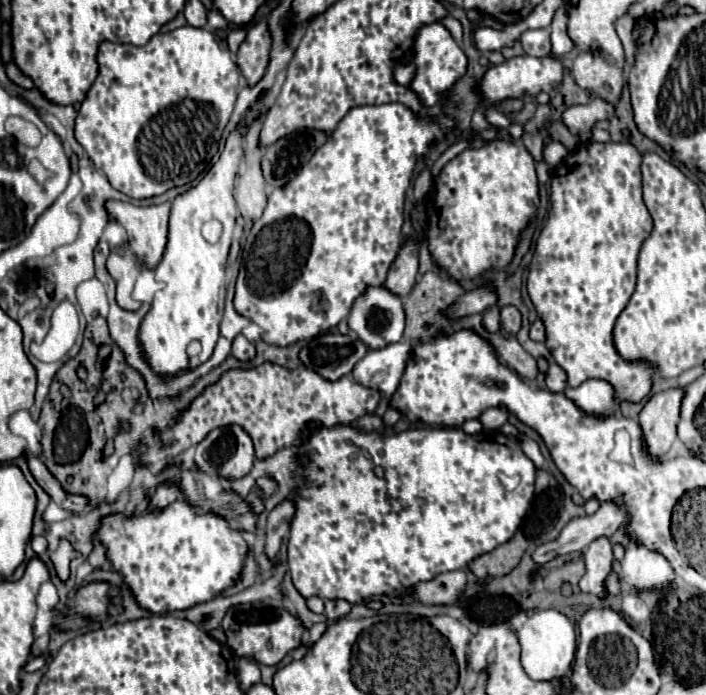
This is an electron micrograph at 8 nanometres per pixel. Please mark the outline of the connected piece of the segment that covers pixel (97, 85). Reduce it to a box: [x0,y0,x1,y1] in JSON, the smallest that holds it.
[75,26,239,200]

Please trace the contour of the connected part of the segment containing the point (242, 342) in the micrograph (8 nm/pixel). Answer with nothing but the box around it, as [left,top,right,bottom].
[231,334,255,362]

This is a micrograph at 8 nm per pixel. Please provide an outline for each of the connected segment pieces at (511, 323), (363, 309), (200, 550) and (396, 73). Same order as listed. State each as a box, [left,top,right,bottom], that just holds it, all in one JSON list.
[[501,306,521,334],[349,288,405,348],[95,498,249,614],[393,63,416,86]]

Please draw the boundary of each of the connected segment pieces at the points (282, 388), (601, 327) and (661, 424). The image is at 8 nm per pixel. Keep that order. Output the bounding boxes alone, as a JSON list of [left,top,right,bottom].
[[139,362,381,464],[527,142,657,404],[639,388,683,458]]

